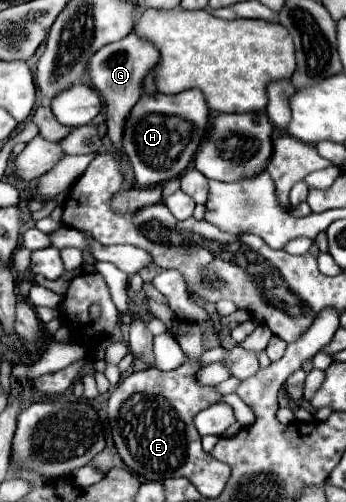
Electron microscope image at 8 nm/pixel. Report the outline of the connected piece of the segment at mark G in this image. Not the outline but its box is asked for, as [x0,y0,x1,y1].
[88,31,158,151]

